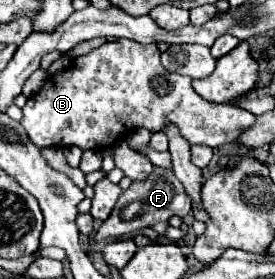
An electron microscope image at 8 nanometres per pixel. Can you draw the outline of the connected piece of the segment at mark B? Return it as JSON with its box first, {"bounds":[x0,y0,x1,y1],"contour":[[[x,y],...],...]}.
{"bounds":[23,38,253,150],"contour":[[[127,38],[105,42],[103,46],[91,50],[85,56],[79,56],[59,74],[47,76],[43,88],[31,96],[23,108],[23,128],[29,134],[31,142],[41,148],[65,148],[77,146],[81,150],[105,150],[113,148],[119,136],[125,136],[131,128],[147,128],[151,134],[161,132],[167,124],[179,128],[181,136],[189,144],[207,144],[219,148],[223,144],[235,142],[251,124],[253,114],[237,108],[235,104],[211,104],[205,102],[191,88],[191,78],[181,74],[171,74],[161,66],[161,52],[157,44],[137,44]]]}

